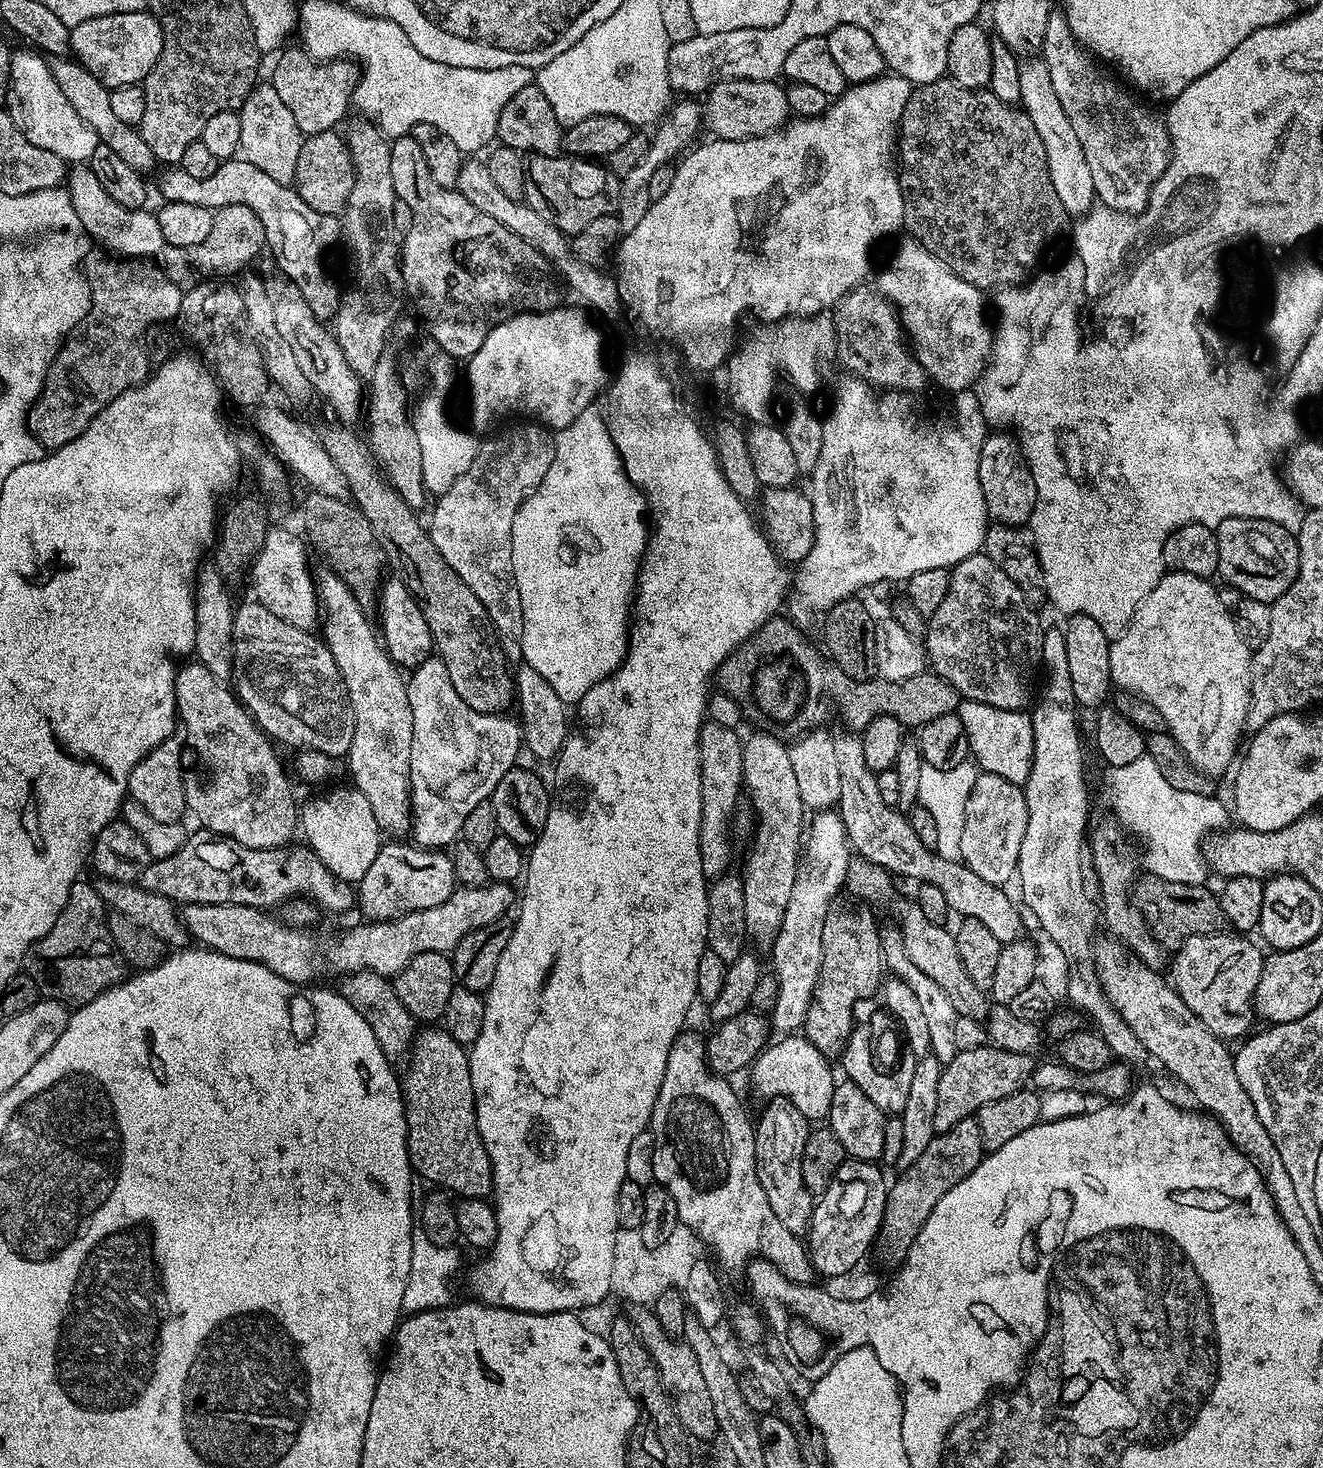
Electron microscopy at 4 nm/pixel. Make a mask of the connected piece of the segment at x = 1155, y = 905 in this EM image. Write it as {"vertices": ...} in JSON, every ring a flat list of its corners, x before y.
{"vertices":[[1144,874,1137,879,1130,896,1140,919,1148,925,1161,949,1175,950,1192,936,1215,936,1217,932,1225,931,1220,897,1204,884,1166,882,1157,876]]}

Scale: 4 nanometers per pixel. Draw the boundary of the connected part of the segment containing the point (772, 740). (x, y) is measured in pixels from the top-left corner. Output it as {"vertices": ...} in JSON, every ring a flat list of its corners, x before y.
{"vertices":[[759,730,743,741,744,746,744,782,746,796,752,799,752,812,756,815,756,833,752,836,752,845,748,848,748,861,744,864,744,905,746,906,746,926,748,936,756,939,764,947,771,949,776,941,778,930,782,926,782,918,786,914,786,906,790,902,790,890,794,890,796,865,802,855,802,837,806,832,806,809,802,802,802,794,798,794,798,778,790,763,789,745,769,732]]}

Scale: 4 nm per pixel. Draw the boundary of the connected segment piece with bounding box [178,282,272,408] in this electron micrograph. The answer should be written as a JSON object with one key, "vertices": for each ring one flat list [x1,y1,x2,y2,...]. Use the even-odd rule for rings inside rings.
{"vertices":[[218,282,215,284,218,285,214,288,207,288,207,286,201,284,184,293,178,317,183,335,189,343,191,341,200,348,198,349,199,353,213,368,231,401,233,399,240,406,259,407,269,395,268,390,271,390,272,383,265,368,265,358,259,341,255,333,250,332,243,291,236,284,232,285,232,282]]}

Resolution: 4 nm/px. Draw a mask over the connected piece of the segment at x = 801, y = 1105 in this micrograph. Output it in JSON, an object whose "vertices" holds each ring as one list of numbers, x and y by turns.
{"vertices":[[786,1034,778,1039,778,1042,773,1041,768,1045,751,1065,750,1073,752,1072,755,1088,767,1099,775,1096,786,1097,794,1102,799,1112,809,1121,825,1119,836,1085,829,1059,802,1034]]}

